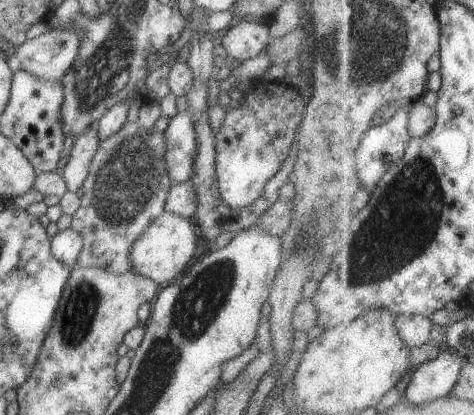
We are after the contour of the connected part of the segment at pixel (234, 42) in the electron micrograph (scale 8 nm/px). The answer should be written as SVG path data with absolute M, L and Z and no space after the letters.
M253 19L238 20L233 23L225 35L221 37L221 44L227 56L237 62L256 57L267 49L271 41L268 35L268 22Z

